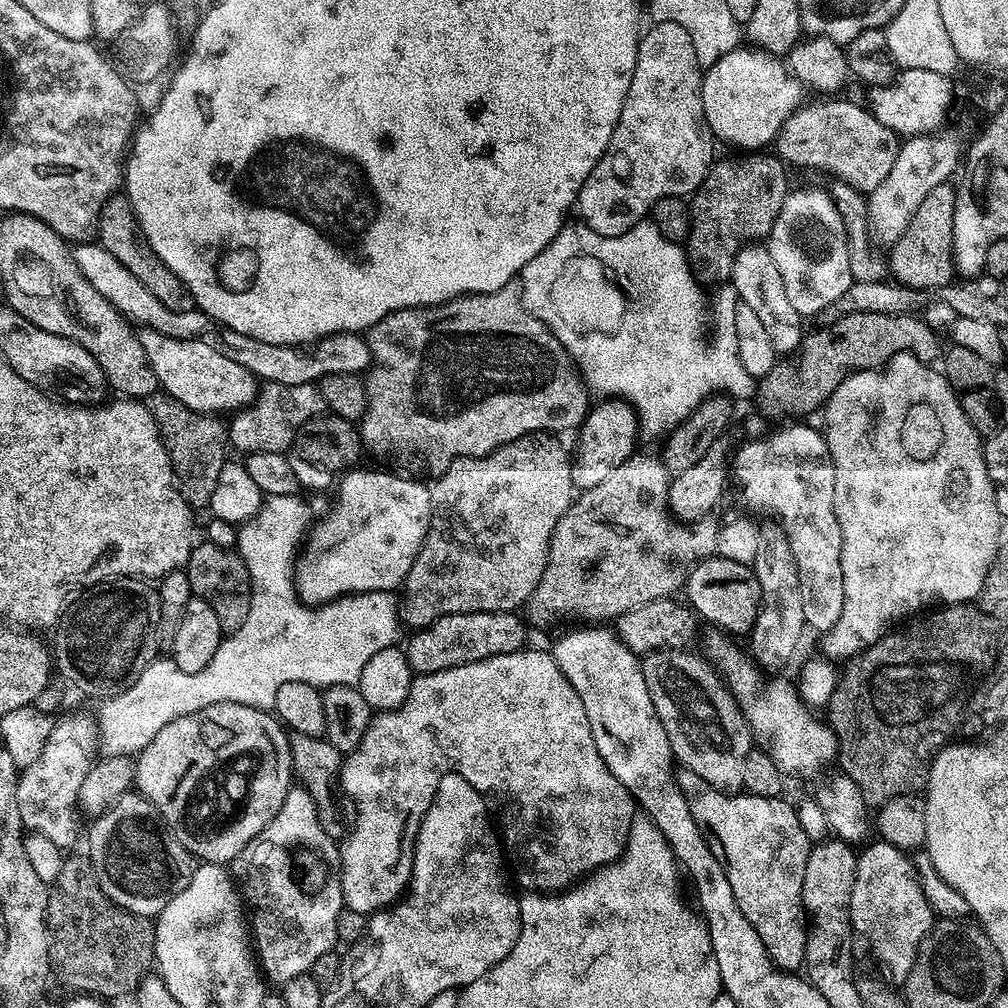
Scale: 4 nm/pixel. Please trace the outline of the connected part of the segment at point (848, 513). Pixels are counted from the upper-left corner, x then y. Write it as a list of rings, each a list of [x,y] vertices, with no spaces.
[[[899,352],[892,356],[883,370],[855,372],[853,376],[845,378],[822,409],[824,441],[828,444],[830,458],[834,462],[834,514],[842,530],[842,590],[844,591],[842,614],[838,614],[838,622],[834,622],[832,629],[823,633],[822,640],[826,650],[824,652],[833,659],[840,659],[840,662],[851,660],[862,649],[881,640],[884,633],[897,622],[929,606],[967,604],[975,601],[984,588],[988,566],[996,554],[998,541],[1001,539],[999,536],[1002,518],[994,502],[992,483],[986,474],[981,433],[977,432],[975,426],[968,420],[960,405],[959,395],[950,387],[943,371],[936,369],[935,372],[934,369],[935,367],[922,363],[917,356],[909,352]]]

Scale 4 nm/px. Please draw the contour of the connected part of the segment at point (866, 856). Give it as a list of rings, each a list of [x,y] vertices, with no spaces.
[[[877,842],[856,857],[854,890],[850,890],[848,921],[857,937],[864,936],[876,960],[888,971],[896,986],[903,985],[904,979],[916,961],[916,949],[924,935],[932,929],[934,913],[926,902],[920,883],[914,875],[913,865],[905,853],[896,846]]]

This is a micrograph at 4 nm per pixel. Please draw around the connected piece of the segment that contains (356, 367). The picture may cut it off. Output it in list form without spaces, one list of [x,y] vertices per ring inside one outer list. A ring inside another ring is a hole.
[[[225,331],[223,335],[223,347],[229,353],[246,358],[250,371],[273,384],[316,384],[328,376],[367,373],[374,364],[367,339],[354,332],[339,332],[324,340],[317,340],[311,351],[287,344],[267,344],[253,336],[243,336],[237,332]],[[308,352],[312,352],[312,356]]]

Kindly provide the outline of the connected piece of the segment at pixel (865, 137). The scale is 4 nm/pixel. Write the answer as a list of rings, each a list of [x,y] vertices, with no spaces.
[[[820,98],[817,104],[805,103],[785,120],[774,141],[775,155],[785,165],[817,168],[829,172],[839,183],[849,184],[855,192],[869,194],[889,174],[898,156],[901,141],[867,107],[852,100]]]

